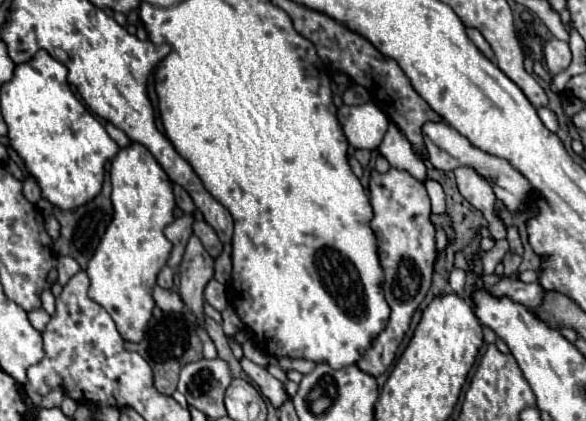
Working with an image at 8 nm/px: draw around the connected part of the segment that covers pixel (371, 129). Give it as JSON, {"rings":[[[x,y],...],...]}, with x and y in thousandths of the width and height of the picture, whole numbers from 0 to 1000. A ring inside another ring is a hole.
{"rings":[[[637,242],[613,247],[613,252],[582,252],[575,261],[575,280],[596,347],[602,347],[606,356],[647,352],[664,304],[660,276]]]}

